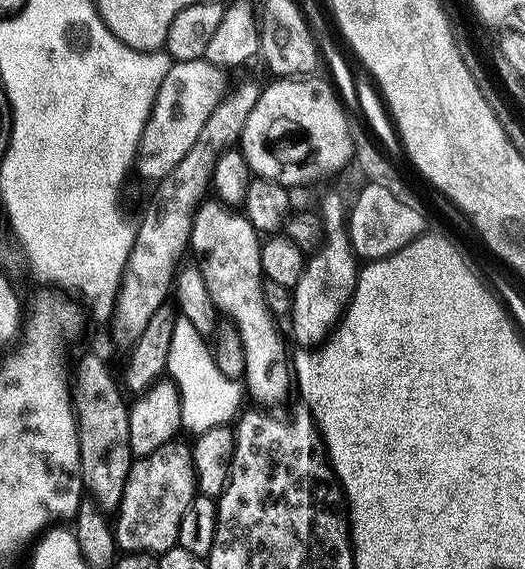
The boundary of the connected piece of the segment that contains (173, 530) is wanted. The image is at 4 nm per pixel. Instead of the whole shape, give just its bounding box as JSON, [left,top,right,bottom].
[115,441,195,553]

